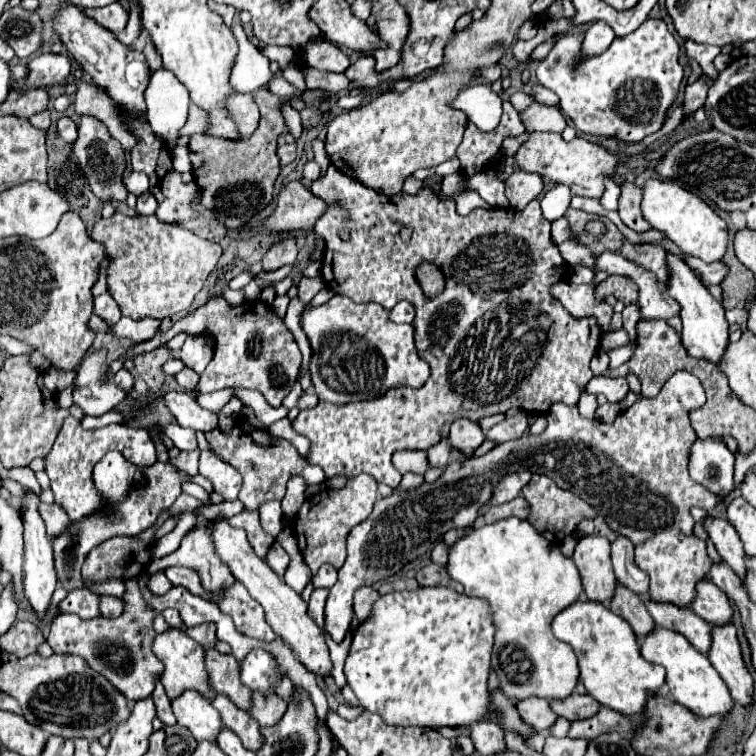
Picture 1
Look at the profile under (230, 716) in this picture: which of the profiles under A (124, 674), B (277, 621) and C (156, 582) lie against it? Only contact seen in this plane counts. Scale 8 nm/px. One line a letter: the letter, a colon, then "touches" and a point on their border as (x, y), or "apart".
A: apart
B: apart
C: apart

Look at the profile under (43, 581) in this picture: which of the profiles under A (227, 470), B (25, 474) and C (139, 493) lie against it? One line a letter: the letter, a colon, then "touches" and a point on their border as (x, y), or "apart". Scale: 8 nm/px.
A: apart
B: touches (33, 493)
C: touches (54, 562)

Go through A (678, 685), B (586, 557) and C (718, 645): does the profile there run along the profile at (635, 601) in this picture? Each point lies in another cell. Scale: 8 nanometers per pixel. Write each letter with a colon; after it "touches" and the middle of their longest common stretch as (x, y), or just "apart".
A: touches (648, 634)
B: touches (613, 594)
C: apart

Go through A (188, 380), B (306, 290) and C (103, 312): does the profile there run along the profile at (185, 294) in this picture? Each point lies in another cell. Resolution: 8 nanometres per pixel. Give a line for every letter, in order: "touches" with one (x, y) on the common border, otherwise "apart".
A: apart
B: apart
C: touches (116, 303)

